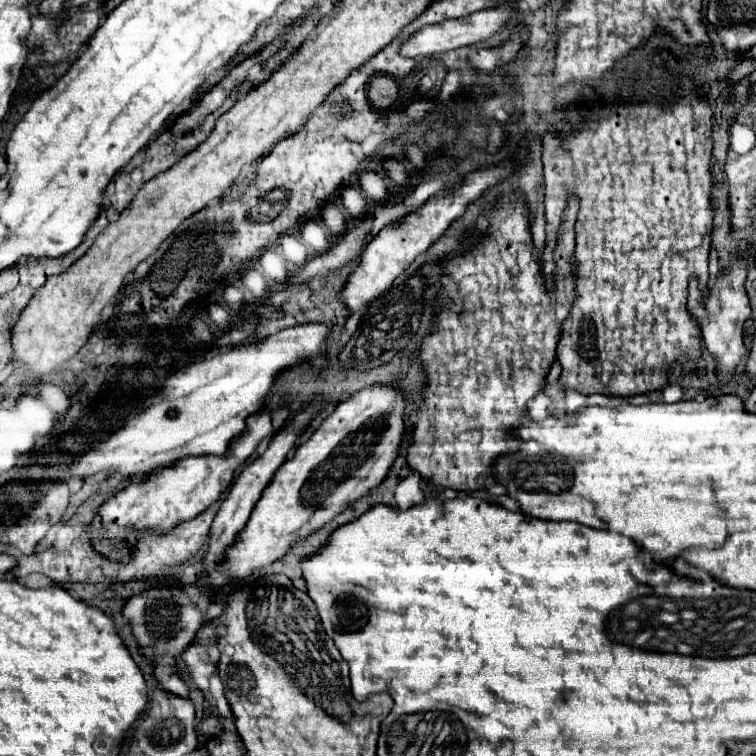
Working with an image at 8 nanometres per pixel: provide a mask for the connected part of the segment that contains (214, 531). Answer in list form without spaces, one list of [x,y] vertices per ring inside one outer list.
[[[310,408],[310,410],[306,410],[304,414],[296,416],[294,424],[288,426],[288,428],[284,428],[284,430],[280,430],[280,432],[270,440],[268,450],[266,450],[260,458],[256,458],[252,464],[248,464],[248,466],[242,470],[242,474],[236,478],[234,486],[232,486],[230,492],[228,492],[228,498],[222,502],[222,506],[220,506],[220,510],[218,510],[214,522],[212,522],[212,528],[210,528],[210,548],[208,548],[208,552],[204,554],[204,562],[202,562],[204,574],[216,570],[216,566],[224,562],[228,546],[232,546],[232,544],[236,542],[240,530],[246,526],[246,522],[248,522],[248,518],[250,518],[250,514],[252,514],[254,504],[260,500],[262,490],[264,490],[264,488],[268,486],[268,482],[272,480],[274,472],[284,464],[284,460],[288,458],[288,452],[302,440],[304,428],[306,428],[308,420],[312,418],[312,414],[314,414],[314,408]]]

